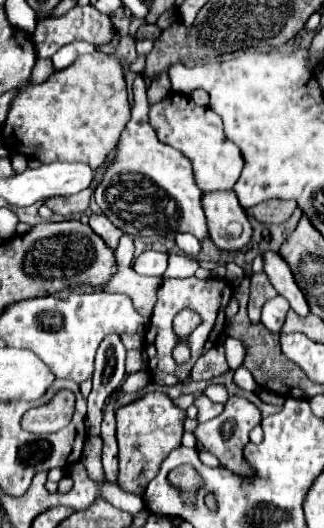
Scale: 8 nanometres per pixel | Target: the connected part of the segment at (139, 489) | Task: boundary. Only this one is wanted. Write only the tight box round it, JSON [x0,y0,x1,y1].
[116,392,186,496]

